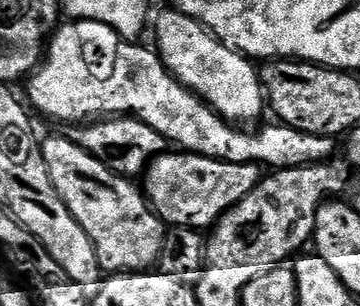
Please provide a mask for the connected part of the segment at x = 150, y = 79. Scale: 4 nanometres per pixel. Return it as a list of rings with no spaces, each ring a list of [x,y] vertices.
[[[77,19],[75,21],[64,21],[57,26],[56,30],[52,32],[46,44],[46,58],[41,62],[40,66],[32,72],[28,83],[28,99],[27,102],[37,107],[44,115],[49,115],[52,119],[57,119],[60,123],[68,123],[67,125],[83,125],[89,121],[99,121],[109,117],[131,117],[140,119],[146,125],[150,125],[150,129],[154,129],[158,133],[162,133],[162,137],[168,140],[169,144],[178,146],[177,148],[183,149],[185,152],[193,155],[205,155],[211,159],[217,159],[223,163],[258,163],[268,169],[279,169],[281,167],[301,167],[307,163],[322,163],[333,158],[332,143],[333,140],[326,135],[311,135],[308,132],[300,132],[296,128],[288,127],[287,124],[272,121],[269,127],[264,127],[261,131],[248,131],[252,129],[241,129],[239,126],[233,125],[227,119],[223,119],[219,113],[215,111],[211,105],[204,102],[199,95],[189,91],[187,87],[180,84],[164,67],[159,54],[151,46],[139,47],[141,44],[136,41],[125,41],[121,39],[120,34],[114,28],[105,23],[98,21],[90,21],[89,19]]]

